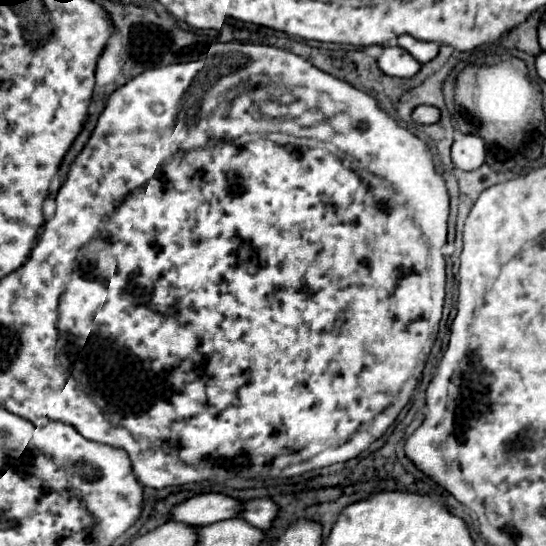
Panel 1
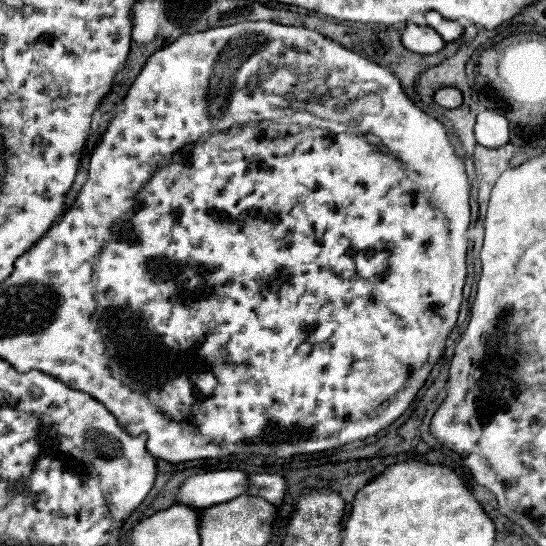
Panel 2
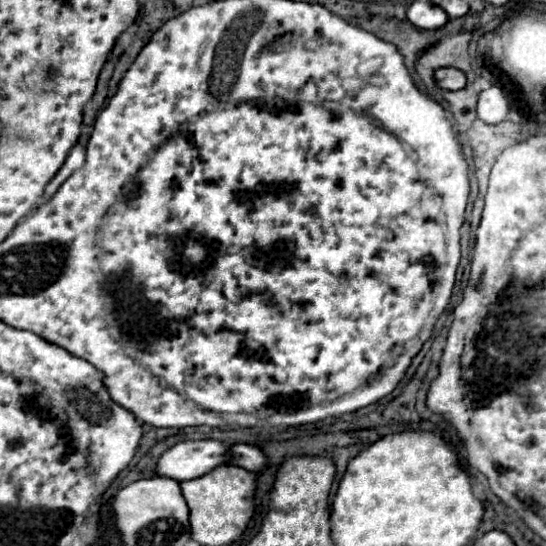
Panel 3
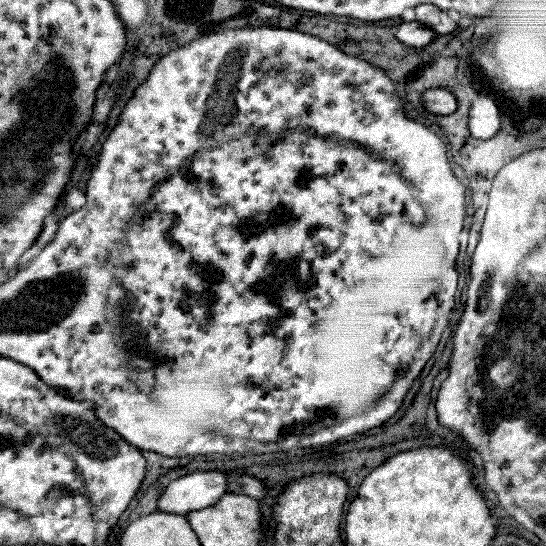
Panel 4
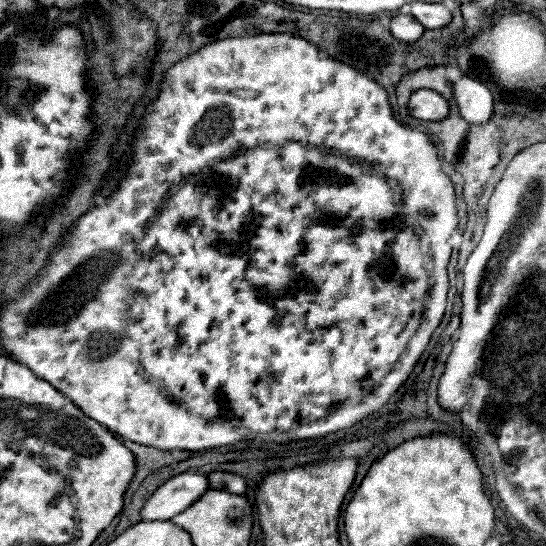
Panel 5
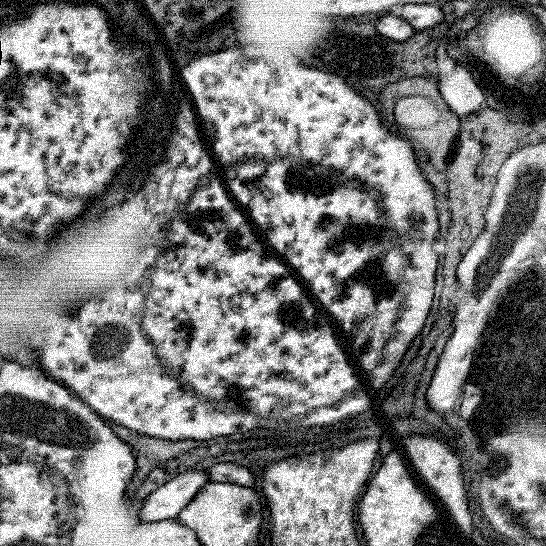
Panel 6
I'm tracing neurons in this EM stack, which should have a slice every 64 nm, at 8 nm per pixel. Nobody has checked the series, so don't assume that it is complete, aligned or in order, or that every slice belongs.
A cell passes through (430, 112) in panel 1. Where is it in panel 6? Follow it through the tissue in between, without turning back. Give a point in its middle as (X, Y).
(410, 112)

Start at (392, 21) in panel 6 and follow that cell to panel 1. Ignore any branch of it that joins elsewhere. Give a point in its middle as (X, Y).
(395, 62)

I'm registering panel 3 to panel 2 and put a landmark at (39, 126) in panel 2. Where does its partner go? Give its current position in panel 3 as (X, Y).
(44, 88)

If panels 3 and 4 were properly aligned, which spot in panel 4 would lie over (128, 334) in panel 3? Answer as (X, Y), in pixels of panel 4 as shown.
(133, 368)

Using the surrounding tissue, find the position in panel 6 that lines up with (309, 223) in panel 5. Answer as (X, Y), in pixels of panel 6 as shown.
(295, 230)

